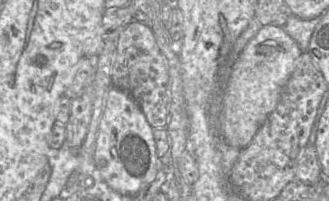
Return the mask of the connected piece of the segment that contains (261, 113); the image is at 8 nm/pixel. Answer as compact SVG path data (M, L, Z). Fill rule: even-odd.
M262 26L237 58L224 86L219 108L219 131L232 147L242 150L276 108L283 88L302 54L297 42L281 26Z

